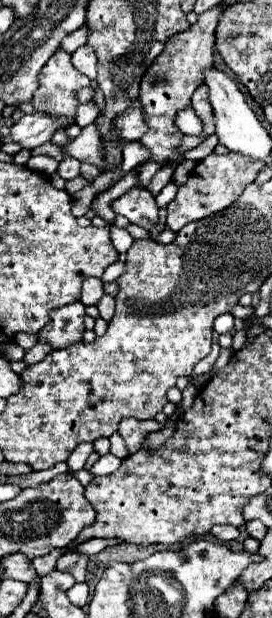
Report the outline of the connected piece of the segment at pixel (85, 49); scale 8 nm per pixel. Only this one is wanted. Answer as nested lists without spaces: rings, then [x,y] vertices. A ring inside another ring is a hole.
[[[89,44],[77,48],[77,52],[73,52],[73,66],[85,74],[89,80],[95,80],[97,78],[97,58],[95,58],[95,52]]]

